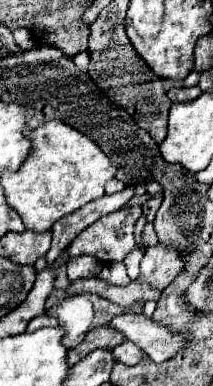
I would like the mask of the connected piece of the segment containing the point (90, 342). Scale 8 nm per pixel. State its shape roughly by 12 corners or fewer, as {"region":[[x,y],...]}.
{"region":[[109,324],[87,332],[79,346],[69,350],[77,364],[97,348],[111,350],[125,336]]}

